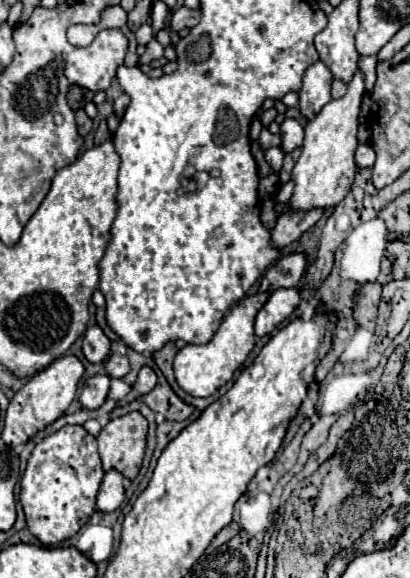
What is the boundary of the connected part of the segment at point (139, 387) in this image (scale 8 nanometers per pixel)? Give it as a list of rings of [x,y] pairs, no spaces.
[[[142,367],[140,373],[138,373],[136,383],[134,383],[134,387],[132,387],[132,391],[130,391],[118,405],[122,407],[122,405],[126,405],[126,403],[130,403],[130,401],[134,401],[134,399],[140,399],[142,395],[146,395],[148,391],[154,389],[156,381],[158,381],[158,377],[156,377],[154,369],[150,369],[150,367]]]

